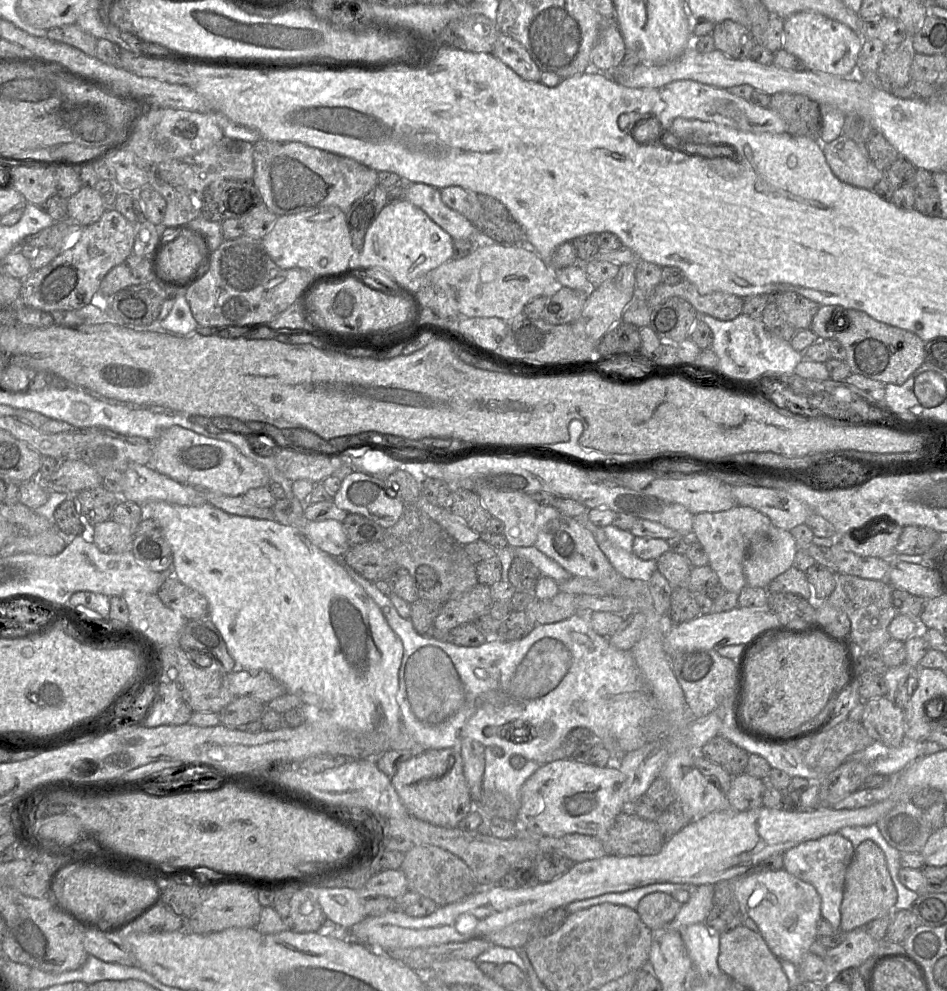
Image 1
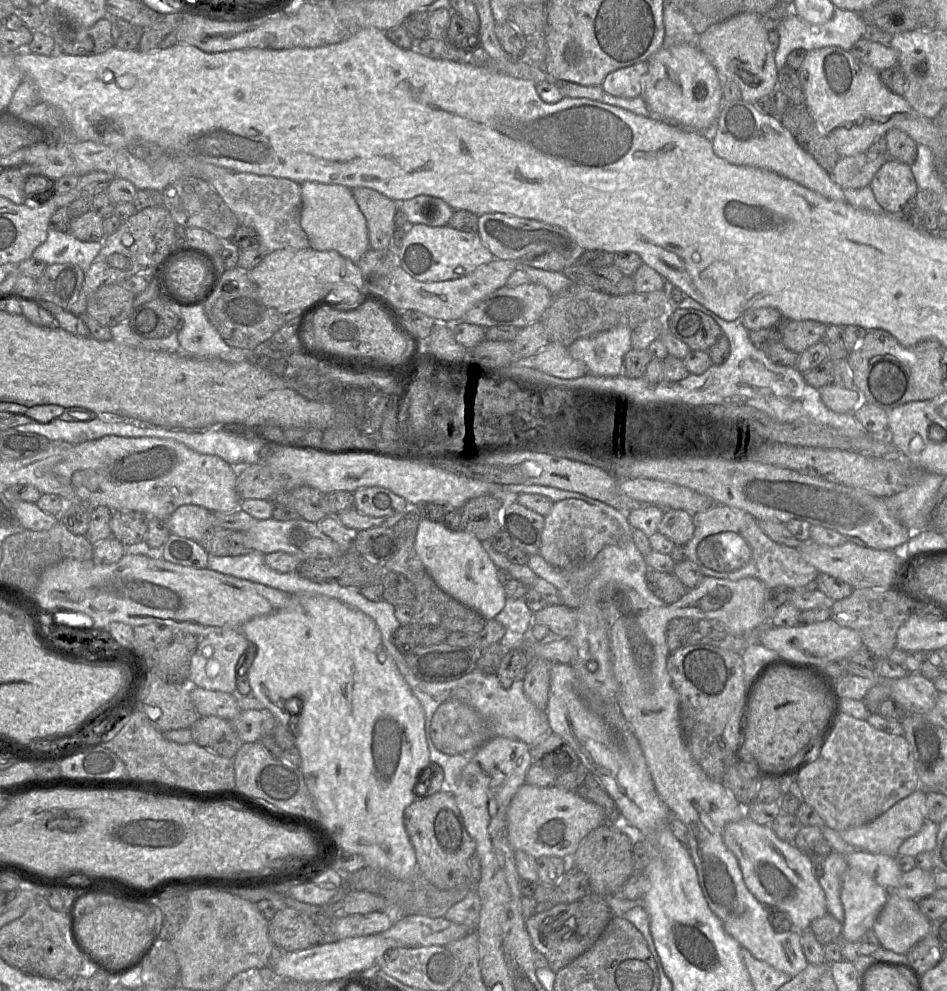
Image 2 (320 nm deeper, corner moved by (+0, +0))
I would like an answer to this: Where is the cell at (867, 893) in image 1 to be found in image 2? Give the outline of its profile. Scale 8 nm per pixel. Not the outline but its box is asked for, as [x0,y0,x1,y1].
[872,890,931,955]

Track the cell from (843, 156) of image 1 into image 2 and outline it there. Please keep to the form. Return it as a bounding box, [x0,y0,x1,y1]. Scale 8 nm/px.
[870,159,919,215]

